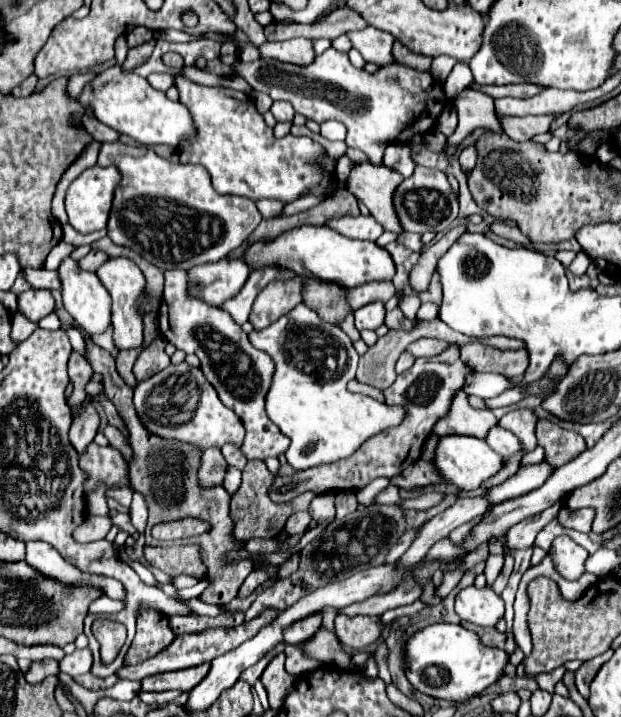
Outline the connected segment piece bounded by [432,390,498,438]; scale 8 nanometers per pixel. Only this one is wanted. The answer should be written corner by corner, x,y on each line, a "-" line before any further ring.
458,390
454,394
454,400
450,404
448,414
438,420
432,428
434,436
446,436
446,434
464,434
464,436
478,436
486,438
486,432
498,424
496,416
486,410
476,410
468,404
468,396
464,390

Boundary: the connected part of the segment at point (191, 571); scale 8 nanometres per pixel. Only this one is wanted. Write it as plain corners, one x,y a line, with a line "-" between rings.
144,546
144,556
150,566
166,572
168,576
188,574
188,576
202,576
206,566
198,556
198,548
194,546
170,546
170,548

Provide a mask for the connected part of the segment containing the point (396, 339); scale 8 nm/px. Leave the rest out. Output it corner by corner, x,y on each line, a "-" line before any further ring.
388,330
386,336
378,338
378,342
368,348
364,356
360,356
356,380
362,384
376,386
380,390
388,388
396,380
394,364
398,356
408,348
410,342
422,338
424,334
418,334
418,330
406,332
406,330

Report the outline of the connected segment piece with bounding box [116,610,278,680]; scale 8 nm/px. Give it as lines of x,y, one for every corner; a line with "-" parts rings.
262,612
258,618
254,618
252,622
248,624
242,624
238,628
212,628
212,630
206,630
206,632
200,632
200,634
180,634
174,638
174,642
162,650
158,656
146,660
146,662
140,662
136,666
122,666
116,670
116,676
118,678
128,678
128,680
142,680
146,676
152,676
152,674
160,674
160,672
170,672
170,670
182,670
182,668
190,668
190,666
198,666
198,664
204,664
204,662
212,662
214,658
238,648
240,644
244,644
246,640
250,640
250,636
254,636
254,632
258,632
258,628
262,624
266,624
266,620
274,620
274,616
278,616
278,612

